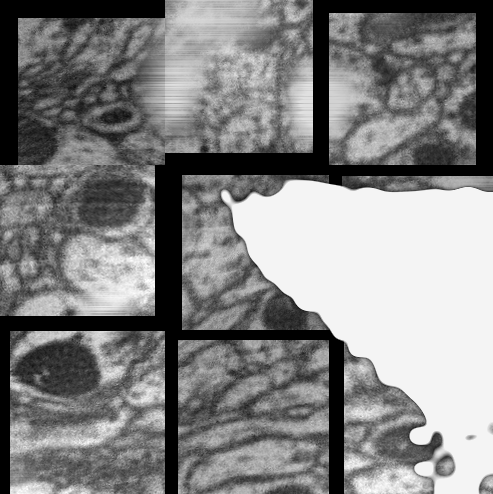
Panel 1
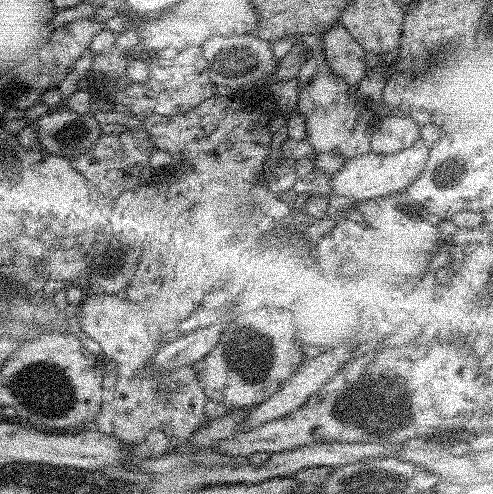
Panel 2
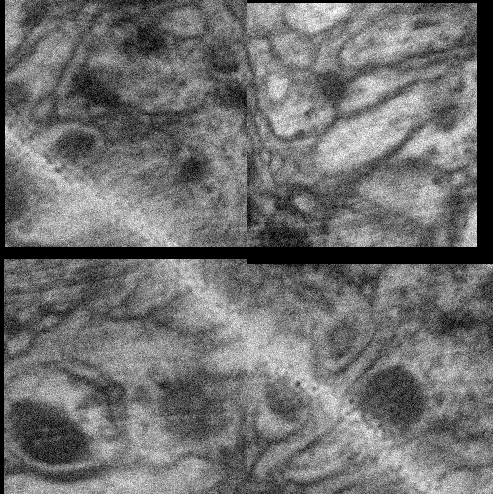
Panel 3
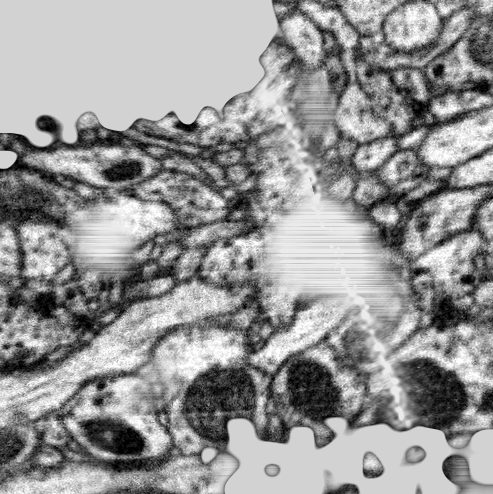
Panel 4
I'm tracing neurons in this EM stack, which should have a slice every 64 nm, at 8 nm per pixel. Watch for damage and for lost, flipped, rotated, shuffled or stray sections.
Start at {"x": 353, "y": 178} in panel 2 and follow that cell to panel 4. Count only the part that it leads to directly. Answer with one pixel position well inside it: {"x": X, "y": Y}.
{"x": 455, "y": 141}

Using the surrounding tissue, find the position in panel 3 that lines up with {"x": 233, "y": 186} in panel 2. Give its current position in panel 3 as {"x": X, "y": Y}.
{"x": 243, "y": 183}

